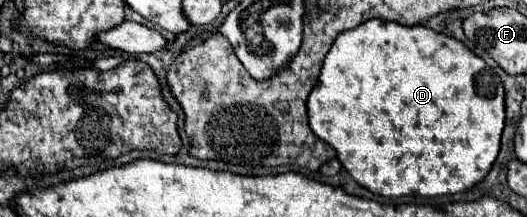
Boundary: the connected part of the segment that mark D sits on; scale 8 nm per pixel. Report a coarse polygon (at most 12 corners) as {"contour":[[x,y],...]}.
{"contour":[[336,37],[310,129],[358,185],[452,195],[490,171],[502,81],[462,41]]}

